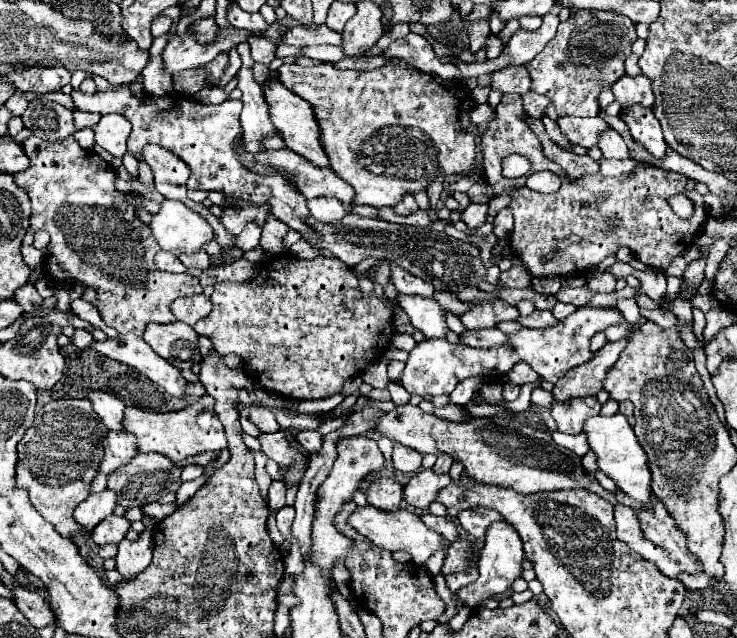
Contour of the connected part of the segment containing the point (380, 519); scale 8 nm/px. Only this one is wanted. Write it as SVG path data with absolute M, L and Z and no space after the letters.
M368 505L368 507L358 507L358 509L350 515L348 523L350 523L352 527L356 527L356 531L358 531L360 535L368 537L368 539L370 539L374 545L378 545L378 547L384 547L384 549L388 549L388 551L408 551L408 553L412 555L412 561L418 563L418 565L422 565L432 553L444 551L444 545L446 545L444 535L440 535L440 533L428 529L428 527L420 521L420 517L418 517L416 513L410 513L408 509L398 509L396 513L386 513L386 511L380 511L380 509L376 509L376 507L372 507L372 505Z

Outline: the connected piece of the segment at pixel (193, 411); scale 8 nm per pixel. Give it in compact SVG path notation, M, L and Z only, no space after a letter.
M204 395L196 403L170 413L154 413L154 411L142 411L138 407L126 407L124 429L138 437L140 453L156 451L170 457L176 463L206 451L222 451L228 447L228 441L226 441L224 425L220 423L220 419L216 419L214 403L216 399Z

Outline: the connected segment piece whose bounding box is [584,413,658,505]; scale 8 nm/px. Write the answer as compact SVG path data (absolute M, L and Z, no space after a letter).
M616 413L612 417L592 417L586 421L584 431L588 435L590 451L596 453L598 457L598 469L604 471L610 479L616 481L616 485L630 495L632 499L640 501L642 505L654 505L658 499L652 493L652 473L648 467L648 457L646 451L640 447L632 425L626 421L622 413Z

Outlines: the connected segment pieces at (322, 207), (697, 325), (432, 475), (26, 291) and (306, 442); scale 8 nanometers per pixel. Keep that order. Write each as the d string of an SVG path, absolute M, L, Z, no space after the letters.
M332 197L310 199L308 201L308 209L310 209L310 215L314 219L324 221L324 223L338 223L346 215L346 211L340 205L340 201L338 199L332 199Z
M695 308L692 310L692 314L693 314L692 332L694 333L694 335L696 335L698 341L700 341L703 344L702 335L704 327L706 325L705 315L700 309Z
M422 469L410 477L404 485L404 499L412 507L428 509L428 505L436 499L436 493L450 483L448 473L436 473L432 469Z
M26 283L24 287L20 287L14 295L14 301L24 309L24 311L34 311L40 303L42 303L42 297L38 295L38 291L34 289L32 283Z
M304 431L298 441L302 443L304 451L308 451L310 455L312 455L312 453L318 453L318 451L322 449L322 437L320 437L316 431Z

